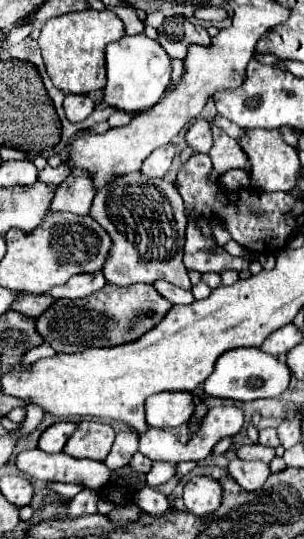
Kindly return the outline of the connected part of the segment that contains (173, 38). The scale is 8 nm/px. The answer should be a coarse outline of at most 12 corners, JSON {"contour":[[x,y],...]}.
{"contour":[[183,16],[165,18],[159,44],[183,60],[191,44],[209,46],[205,28]]}

